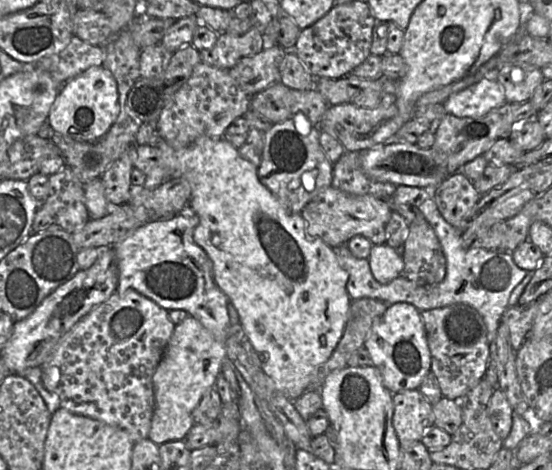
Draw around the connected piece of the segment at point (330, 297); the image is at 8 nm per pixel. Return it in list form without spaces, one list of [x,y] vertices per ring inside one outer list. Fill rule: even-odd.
[[[200,137],[188,147],[173,151],[177,169],[172,178],[162,168],[155,168],[146,175],[144,186],[156,188],[178,177],[188,180],[191,195],[187,209],[199,218],[194,241],[210,258],[213,279],[237,310],[245,334],[260,357],[263,372],[294,401],[312,387],[312,375],[330,358],[342,337],[352,302],[346,290],[349,275],[340,265],[336,250],[307,232],[302,216],[287,211],[261,183],[257,167],[225,138]]]

